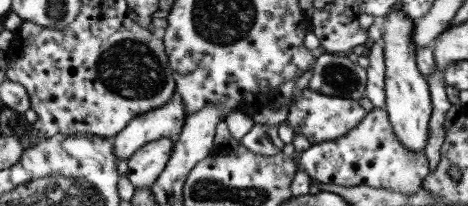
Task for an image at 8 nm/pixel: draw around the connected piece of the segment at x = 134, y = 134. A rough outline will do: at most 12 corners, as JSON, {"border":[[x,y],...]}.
{"border":[[180,96],[137,115],[113,135],[113,155],[176,141],[185,117]]}

